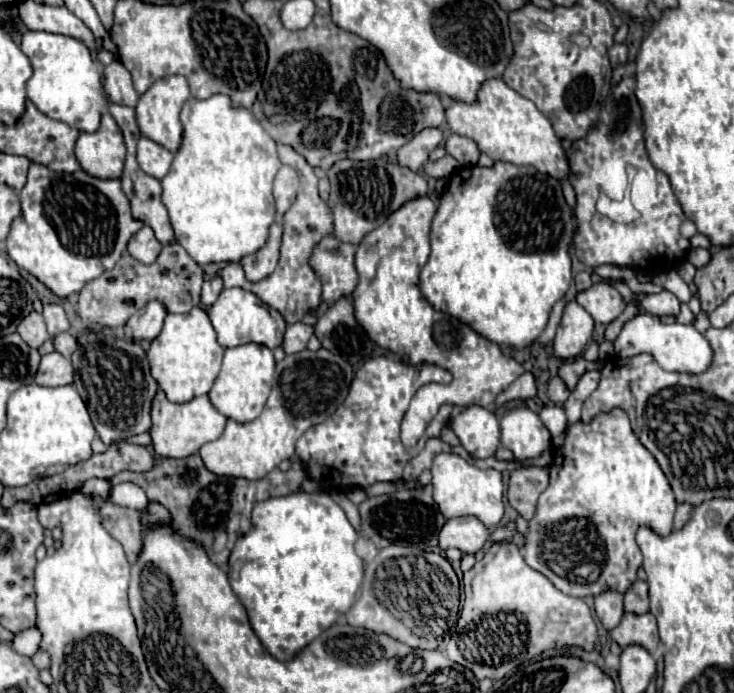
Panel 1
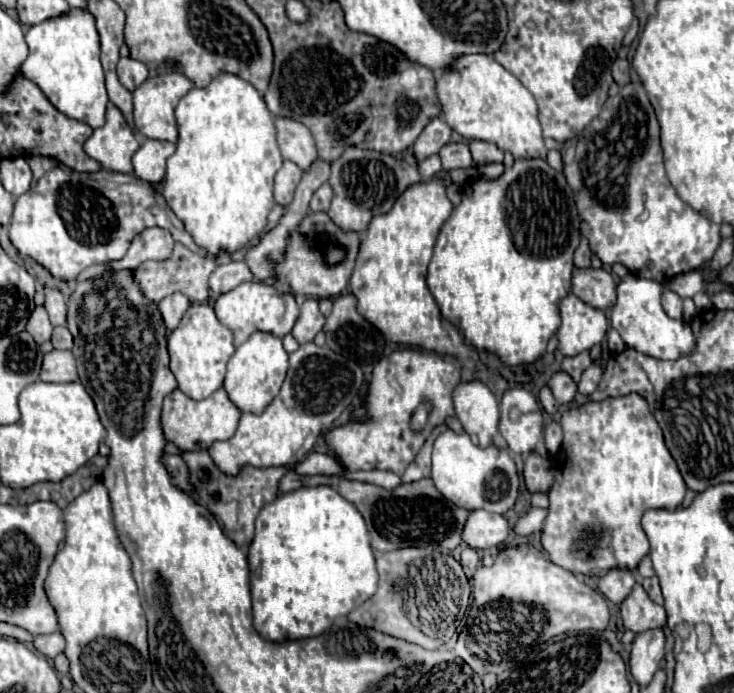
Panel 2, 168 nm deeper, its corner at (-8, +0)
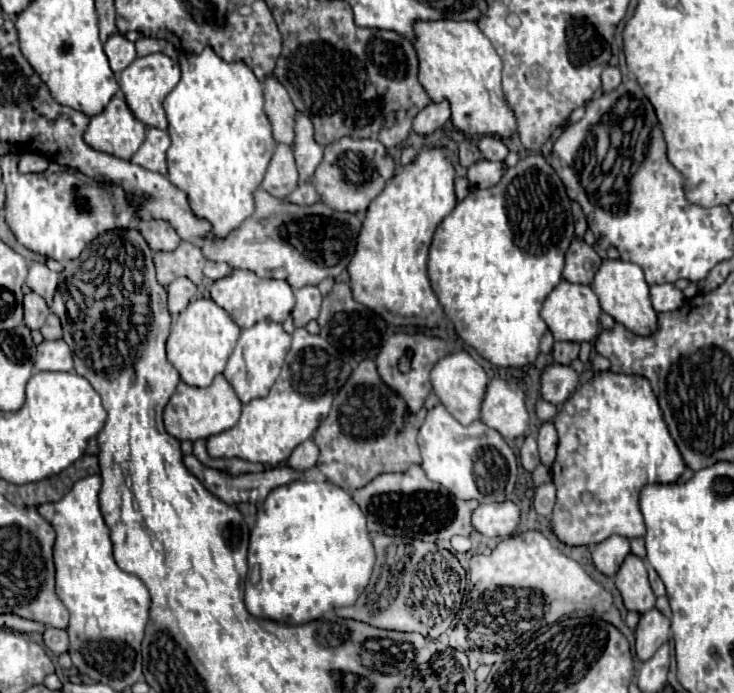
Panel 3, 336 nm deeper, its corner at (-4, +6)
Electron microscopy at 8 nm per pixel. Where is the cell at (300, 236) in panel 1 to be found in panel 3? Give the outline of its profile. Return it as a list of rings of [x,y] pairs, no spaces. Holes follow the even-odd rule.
[[[272,72],[264,78],[262,86],[264,86],[264,110],[272,122],[276,142],[292,144],[292,138],[294,138],[292,126],[294,126],[296,108],[288,98],[288,92]]]

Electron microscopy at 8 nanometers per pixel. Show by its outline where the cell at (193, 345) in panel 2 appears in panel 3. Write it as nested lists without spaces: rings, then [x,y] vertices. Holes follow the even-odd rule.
[[[198,298],[192,300],[174,320],[170,338],[166,342],[168,360],[178,370],[180,378],[190,386],[208,386],[216,374],[220,374],[238,342],[240,328],[238,324],[228,316],[224,308],[220,308],[216,302]]]

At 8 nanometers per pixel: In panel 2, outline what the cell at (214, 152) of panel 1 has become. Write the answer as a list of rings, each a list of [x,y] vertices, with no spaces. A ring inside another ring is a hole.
[[[232,74],[216,76],[206,88],[192,88],[176,106],[178,120],[178,148],[168,158],[162,196],[168,206],[182,220],[186,232],[194,238],[196,246],[210,256],[220,252],[236,252],[248,246],[256,236],[264,234],[268,214],[274,202],[274,176],[282,168],[282,156],[276,144],[274,116],[268,112],[264,98],[252,84]]]

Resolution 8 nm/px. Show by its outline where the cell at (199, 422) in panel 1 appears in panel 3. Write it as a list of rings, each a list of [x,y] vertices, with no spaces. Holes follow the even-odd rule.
[[[218,374],[214,378],[214,382],[206,388],[194,388],[194,386],[180,382],[164,410],[164,426],[166,426],[168,434],[172,434],[174,438],[194,442],[194,440],[208,438],[212,434],[220,434],[220,432],[232,428],[238,422],[240,412],[242,412],[242,402],[238,400],[234,388],[222,374]]]

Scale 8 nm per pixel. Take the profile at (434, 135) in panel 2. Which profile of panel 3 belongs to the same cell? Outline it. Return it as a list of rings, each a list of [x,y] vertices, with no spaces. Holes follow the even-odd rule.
[[[446,100],[442,102],[430,102],[420,114],[414,118],[414,130],[418,134],[432,134],[434,130],[442,128],[444,122],[450,118],[450,104]]]

